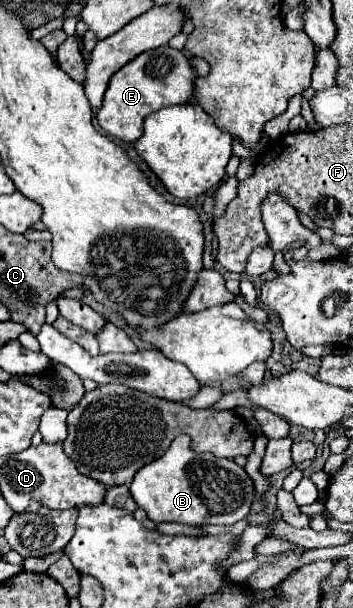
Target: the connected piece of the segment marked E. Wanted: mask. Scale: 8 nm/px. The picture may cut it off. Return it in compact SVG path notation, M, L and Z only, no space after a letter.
M158 47L154 51L144 51L136 59L132 59L128 65L124 65L120 71L114 73L110 79L110 85L104 95L104 103L100 111L96 113L98 125L112 137L136 143L144 133L144 119L170 105L182 105L192 99L194 93L194 81L196 71L190 65L190 59L184 57L182 51L170 49L170 47Z

